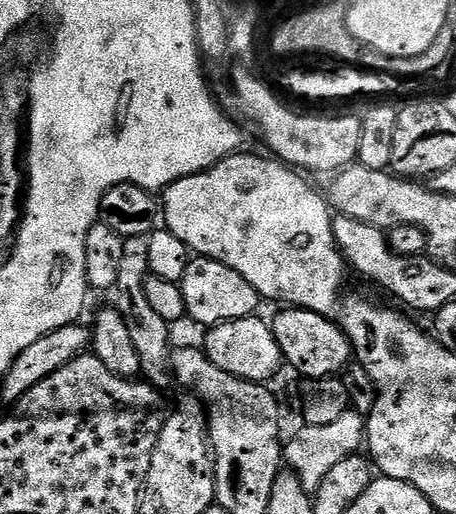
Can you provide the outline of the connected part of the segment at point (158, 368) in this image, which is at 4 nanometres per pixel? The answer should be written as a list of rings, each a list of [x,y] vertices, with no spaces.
[[[131,237],[123,245],[123,259],[119,264],[119,281],[115,288],[115,306],[120,315],[127,321],[127,329],[131,332],[131,342],[139,353],[141,366],[140,378],[152,383],[158,389],[164,389],[171,383],[171,346],[169,347],[169,331],[171,325],[147,305],[145,296],[145,280],[148,279],[147,238]]]

